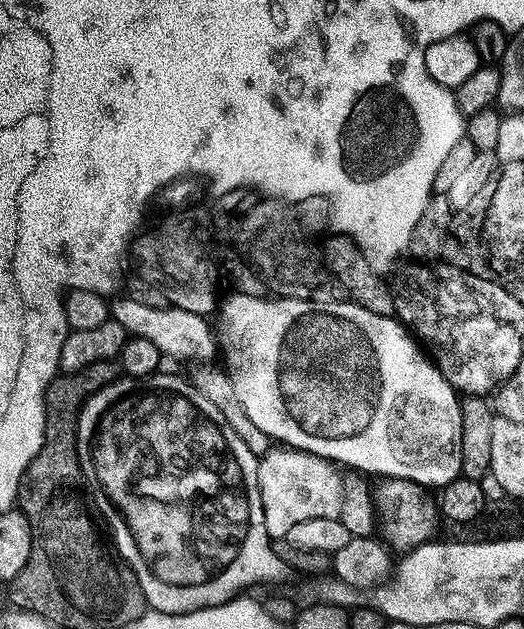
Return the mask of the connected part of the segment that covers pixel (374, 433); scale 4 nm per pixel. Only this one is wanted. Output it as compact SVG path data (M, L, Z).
M233 293L225 302L222 303L220 309L217 311L216 319L216 341L220 347L220 358L223 358L225 369L228 371L232 380L233 387L236 388L236 393L240 396L240 401L244 404L244 409L248 412L248 416L252 420L252 424L256 424L262 432L266 433L270 439L275 443L281 444L286 448L293 448L296 450L306 450L309 454L315 454L321 458L329 458L331 462L337 464L342 468L349 468L354 472L361 472L363 475L371 476L370 474L378 474L382 478L403 478L404 480L412 480L416 484L427 488L441 488L447 486L450 481L461 475L460 468L460 424L462 423L462 403L460 395L453 386L448 384L448 380L444 380L444 376L438 371L437 366L424 353L423 347L412 337L411 331L405 325L402 326L397 322L397 317L378 314L371 310L369 305L359 304L354 300L338 300L342 302L330 302L334 300L318 300L322 302L305 302L302 298L286 298L287 296L265 296L266 298L249 298L246 294Z

